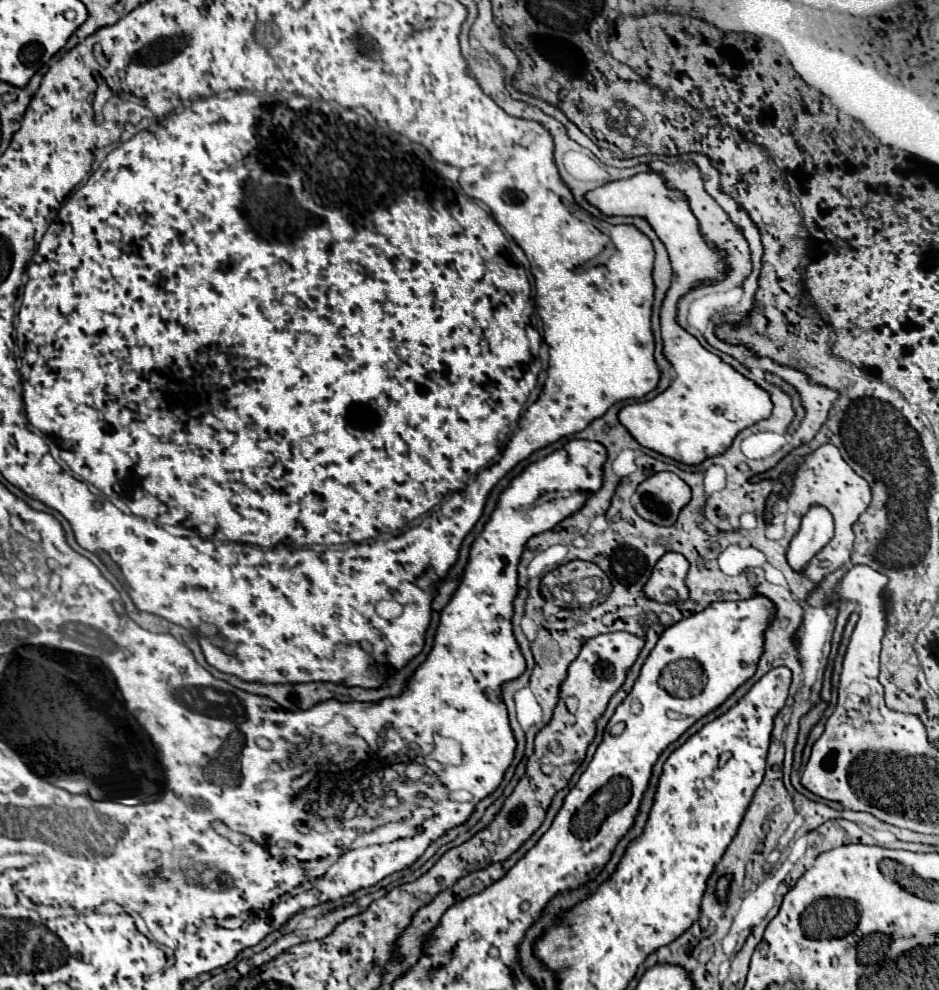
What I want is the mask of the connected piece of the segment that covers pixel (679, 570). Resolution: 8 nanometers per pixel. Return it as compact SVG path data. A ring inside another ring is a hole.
M666 552L656 562L656 568L642 590L648 592L648 598L654 598L657 602L681 604L689 597L685 584L689 567L689 562L682 558L682 554Z

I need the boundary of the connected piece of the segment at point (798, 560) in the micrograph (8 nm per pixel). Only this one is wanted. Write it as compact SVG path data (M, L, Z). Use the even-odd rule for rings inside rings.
M812 506L802 518L802 526L792 538L790 548L786 552L790 568L796 572L804 572L806 564L830 542L832 536L834 520L830 518L830 512L822 510L822 506Z

